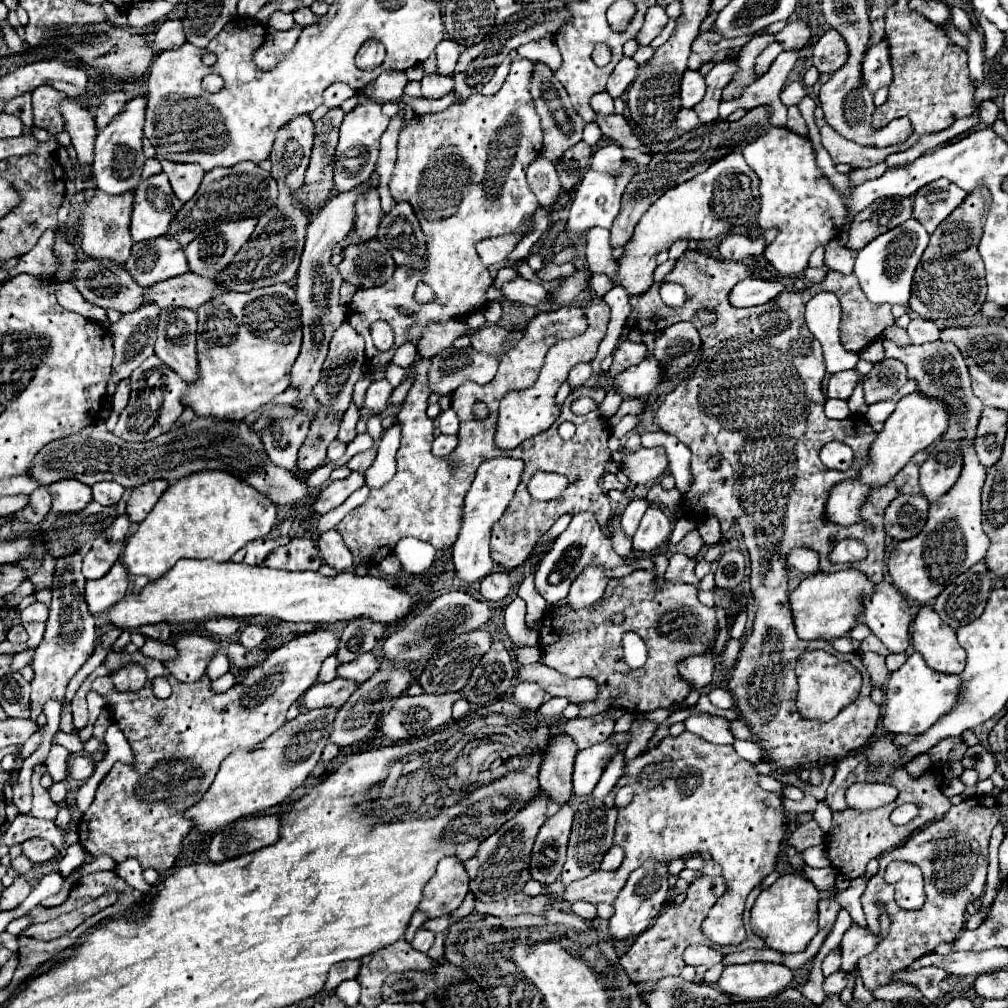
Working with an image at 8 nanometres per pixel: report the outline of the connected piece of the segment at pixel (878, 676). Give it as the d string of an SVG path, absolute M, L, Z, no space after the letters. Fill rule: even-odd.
M866 652L862 658L864 658L864 664L866 664L868 672L870 672L872 686L884 686L886 680L888 680L888 668L886 668L884 656L874 654L874 652Z

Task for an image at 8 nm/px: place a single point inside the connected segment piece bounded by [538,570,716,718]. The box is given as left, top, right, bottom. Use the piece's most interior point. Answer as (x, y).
(669, 618)

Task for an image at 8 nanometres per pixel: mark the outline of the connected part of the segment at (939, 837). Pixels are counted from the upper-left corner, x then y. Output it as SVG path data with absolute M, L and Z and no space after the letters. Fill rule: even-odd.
M974 796L960 802L958 806L952 806L944 820L926 826L924 830L916 832L908 842L880 858L880 870L868 880L868 886L862 894L862 908L868 928L872 932L878 932L880 908L884 904L884 910L890 918L890 932L886 938L882 938L872 954L862 956L858 962L858 972L868 990L888 984L892 974L910 966L922 954L936 950L938 944L952 944L958 938L966 924L966 904L978 900L984 892L988 870L988 842L990 832L998 822L998 800L992 796ZM892 860L912 862L924 872L926 902L922 908L908 912L896 904L894 888L884 882L884 870Z

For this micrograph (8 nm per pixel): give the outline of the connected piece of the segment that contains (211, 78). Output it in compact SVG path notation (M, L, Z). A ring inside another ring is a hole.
M210 74L203 79L202 87L209 93L216 93L224 87L224 81L220 76Z

